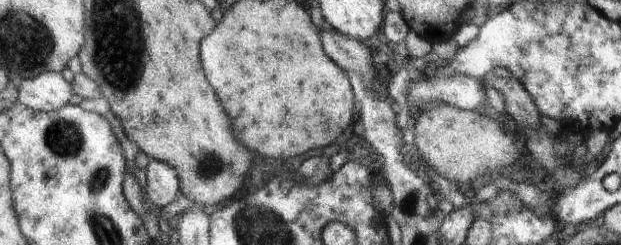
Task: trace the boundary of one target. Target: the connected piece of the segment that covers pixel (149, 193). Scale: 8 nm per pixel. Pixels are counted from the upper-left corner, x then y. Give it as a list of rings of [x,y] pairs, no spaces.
[[[150,159],[145,169],[145,195],[156,207],[165,208],[169,203],[178,199],[180,186],[176,170],[167,163]]]

